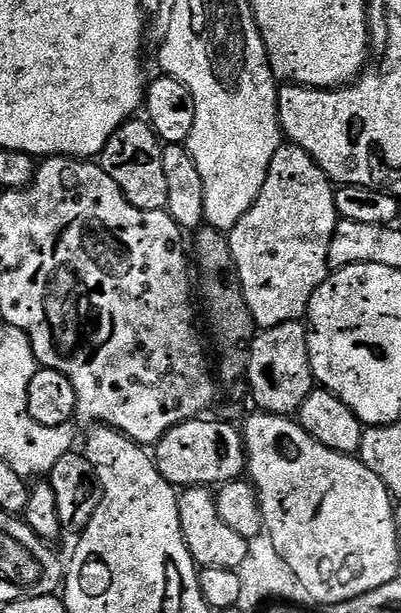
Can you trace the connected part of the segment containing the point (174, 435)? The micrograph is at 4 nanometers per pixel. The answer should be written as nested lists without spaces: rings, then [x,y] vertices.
[[[195,419],[169,429],[153,446],[152,456],[160,475],[175,487],[205,485],[221,487],[247,472],[246,447],[239,426],[226,421]]]

